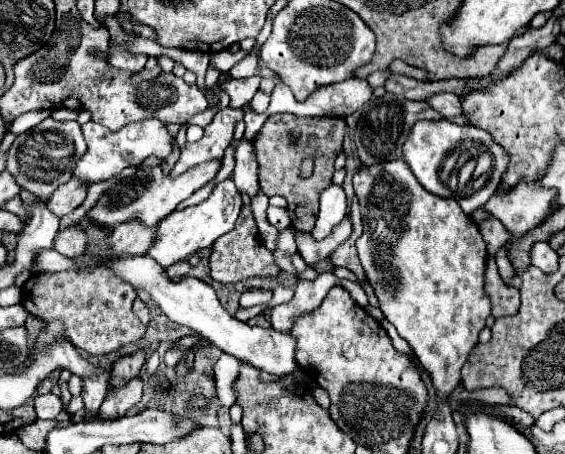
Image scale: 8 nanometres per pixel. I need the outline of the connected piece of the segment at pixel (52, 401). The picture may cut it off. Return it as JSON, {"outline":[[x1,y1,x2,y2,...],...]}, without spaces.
{"outline":[[45,393,45,395,37,395,33,399,33,407,37,413,37,419,55,419,57,413,63,411,61,407,61,399,53,393]]}

